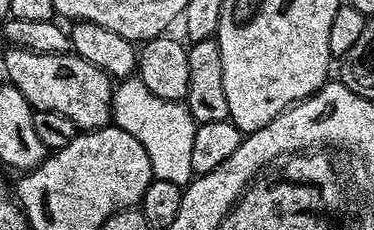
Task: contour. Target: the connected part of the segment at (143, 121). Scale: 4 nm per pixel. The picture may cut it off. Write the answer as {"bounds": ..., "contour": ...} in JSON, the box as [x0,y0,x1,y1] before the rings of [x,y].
{"bounds":[112,76,198,187],"contour":[[[131,76],[115,85],[112,122],[113,125],[124,128],[124,132],[136,136],[136,140],[140,140],[140,144],[144,144],[144,152],[148,152],[148,164],[152,164],[155,178],[172,180],[172,184],[185,187],[195,177],[192,168],[192,140],[196,140],[198,126],[194,121],[192,112],[186,107],[185,101],[161,99],[160,96],[150,92],[137,77]]]}

